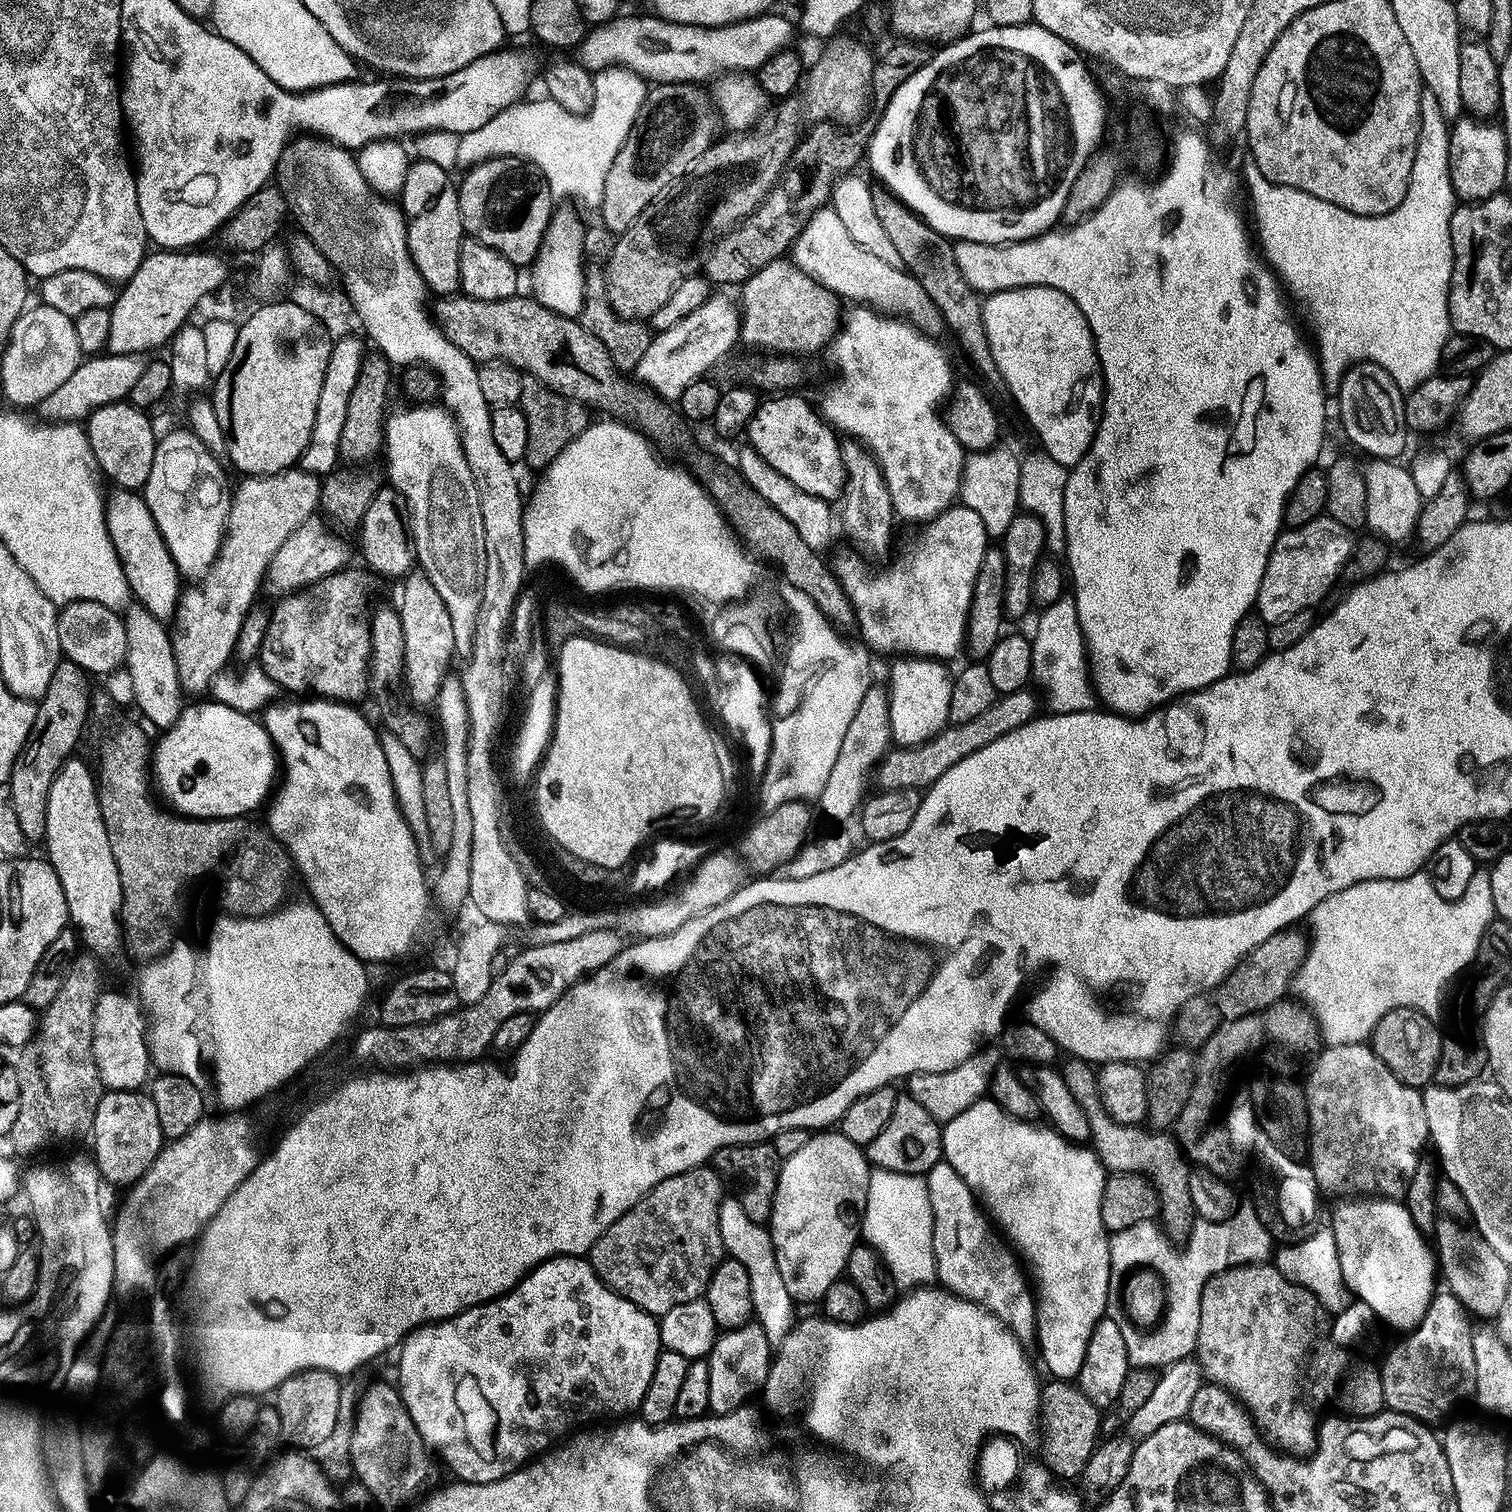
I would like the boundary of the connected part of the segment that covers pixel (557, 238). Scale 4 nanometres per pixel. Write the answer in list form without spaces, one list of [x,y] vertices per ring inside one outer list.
[[[570,210],[557,211],[547,229],[539,254],[533,261],[531,295],[539,300],[542,306],[560,316],[579,317],[584,308],[584,254],[586,255],[586,226]]]

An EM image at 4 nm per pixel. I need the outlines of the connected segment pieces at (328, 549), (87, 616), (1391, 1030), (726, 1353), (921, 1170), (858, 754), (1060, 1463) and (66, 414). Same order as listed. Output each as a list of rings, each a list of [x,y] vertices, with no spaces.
[[[319,515],[311,516],[298,531],[286,538],[286,542],[282,542],[282,546],[278,546],[278,554],[274,554],[266,577],[266,588],[276,598],[299,592],[301,588],[341,571],[349,563],[347,546],[320,519]]]
[[[75,600],[59,609],[56,621],[63,659],[74,662],[82,671],[97,678],[107,676],[114,668],[125,667],[126,626],[117,609],[102,606],[102,602]]]
[[[1395,1008],[1378,1022],[1372,1031],[1370,1047],[1400,1078],[1412,1088],[1423,1089],[1436,1079],[1444,1036],[1437,1021],[1416,1008]]]
[[[749,1322],[741,1328],[721,1331],[706,1357],[710,1370],[711,1411],[715,1415],[725,1416],[749,1403],[763,1389],[768,1369],[772,1367],[773,1355],[773,1345],[769,1344],[758,1323]]]
[[[897,1095],[896,1109],[887,1123],[886,1130],[865,1147],[869,1163],[876,1168],[896,1173],[925,1175],[943,1159],[944,1134],[941,1121],[935,1120],[913,1096]]]
[[[879,686],[870,687],[866,690],[858,710],[854,710],[854,719],[842,738],[842,750],[838,750],[834,770],[830,770],[830,778],[826,778],[826,786],[818,797],[818,808],[820,804],[821,810],[832,820],[848,820],[852,815],[853,819],[861,811],[876,765],[892,747],[887,691]]]
[[[1049,1379],[1040,1390],[1040,1427],[1042,1440],[1044,1436],[1044,1467],[1050,1469],[1054,1475],[1065,1482],[1083,1477],[1086,1470],[1086,1462],[1090,1462],[1090,1454],[1094,1454],[1096,1445],[1101,1439],[1100,1421],[1101,1409],[1085,1394],[1073,1381]]]
[[[92,354],[81,359],[80,364],[54,390],[54,394],[46,394],[46,398],[38,405],[43,419],[48,422],[84,422],[94,410],[107,404],[119,404],[128,400],[130,390],[134,390],[134,382],[142,374],[146,360],[143,355],[113,356],[111,354]]]

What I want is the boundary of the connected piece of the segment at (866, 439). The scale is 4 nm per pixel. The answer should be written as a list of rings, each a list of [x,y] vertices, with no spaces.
[[[852,306],[849,312],[847,309],[840,331],[832,337],[826,352],[864,352],[864,394],[822,394],[818,403],[820,415],[837,433],[849,432],[869,448],[865,449],[874,457],[884,478],[893,513],[915,526],[953,507],[960,495],[966,459],[966,450],[958,438],[954,438],[942,415],[942,405],[954,387],[952,364],[943,346],[932,340],[935,339],[929,333],[920,331],[907,319],[885,314],[871,306]]]

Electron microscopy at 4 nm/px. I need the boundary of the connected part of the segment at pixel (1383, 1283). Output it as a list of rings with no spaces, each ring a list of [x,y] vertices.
[[[1348,1198],[1332,1212],[1332,1244],[1336,1247],[1336,1268],[1344,1284],[1353,1292],[1355,1299],[1368,1309],[1373,1317],[1396,1324],[1408,1312],[1423,1284],[1432,1280],[1434,1252],[1424,1241],[1425,1233],[1411,1220],[1411,1214],[1399,1199]]]

